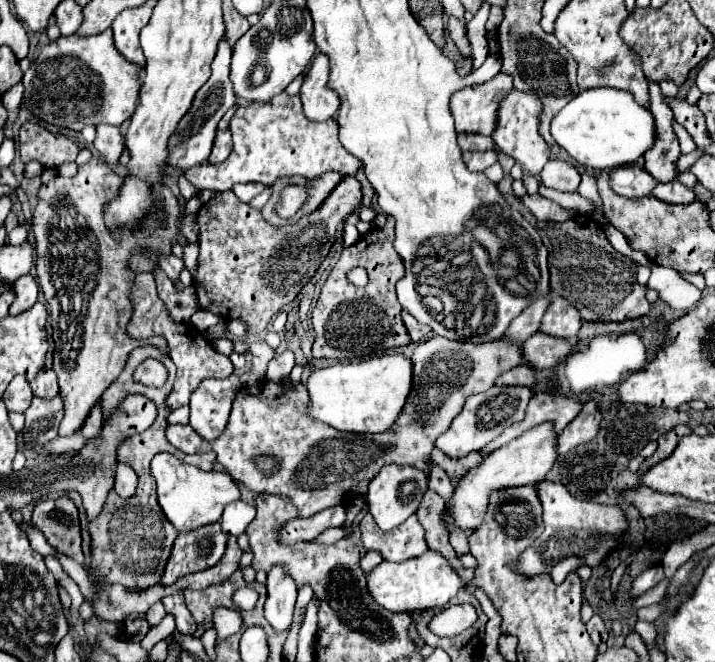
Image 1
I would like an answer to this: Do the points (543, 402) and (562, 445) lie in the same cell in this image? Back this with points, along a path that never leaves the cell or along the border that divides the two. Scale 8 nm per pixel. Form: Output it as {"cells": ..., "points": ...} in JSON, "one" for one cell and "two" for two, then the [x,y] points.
{"cells":"two","points":[[557,435],[560,435],[564,427],[578,415],[583,404]]}

